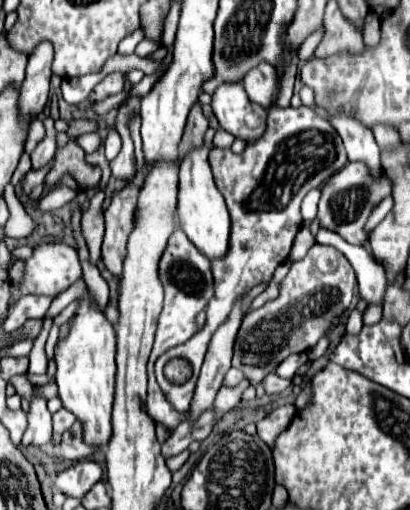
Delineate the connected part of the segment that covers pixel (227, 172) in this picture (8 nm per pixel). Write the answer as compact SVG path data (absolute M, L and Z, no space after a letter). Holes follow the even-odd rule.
M272 107L264 135L248 143L240 155L232 153L230 149L210 151L210 167L232 217L230 253L220 261L212 261L216 293L206 307L206 325L190 341L168 349L156 361L158 385L174 409L186 411L190 407L208 341L218 325L228 317L236 297L258 283L270 281L274 269L286 261L292 241L302 225L300 203L304 195L316 185L328 181L328 177L342 169L346 163L346 151L338 133L326 119L318 117L318 113L308 107ZM172 357L184 357L194 367L194 375L184 385L174 385L162 375L164 363Z

